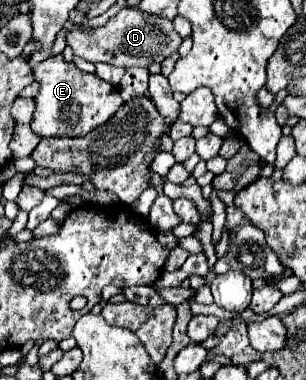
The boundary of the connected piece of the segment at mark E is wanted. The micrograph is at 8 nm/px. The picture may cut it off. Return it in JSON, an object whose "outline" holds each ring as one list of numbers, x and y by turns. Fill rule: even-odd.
{"outline":[[63,54,49,56,33,68,33,76,39,82,39,94,35,98,37,108,31,122,31,130,41,138,51,136,87,136,91,130,105,124,123,106,119,90,109,82,97,78,95,74,85,74,77,70]]}

